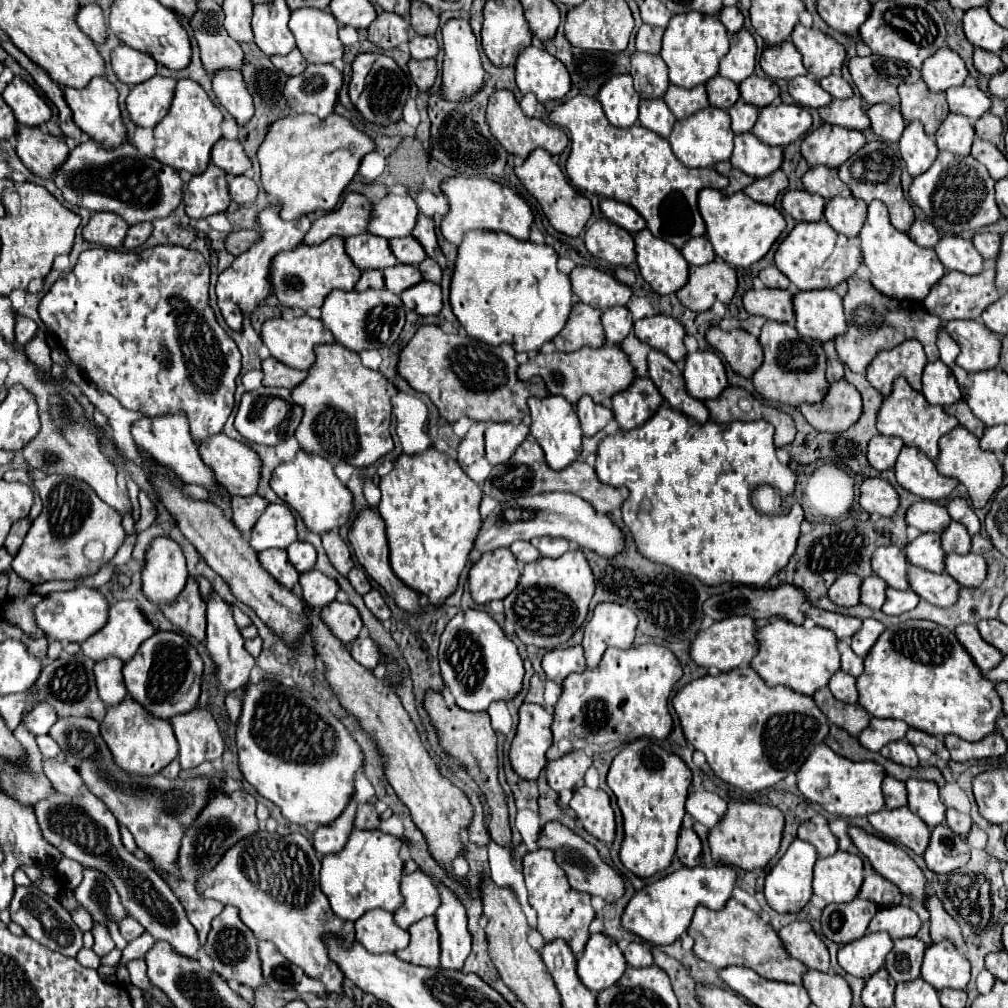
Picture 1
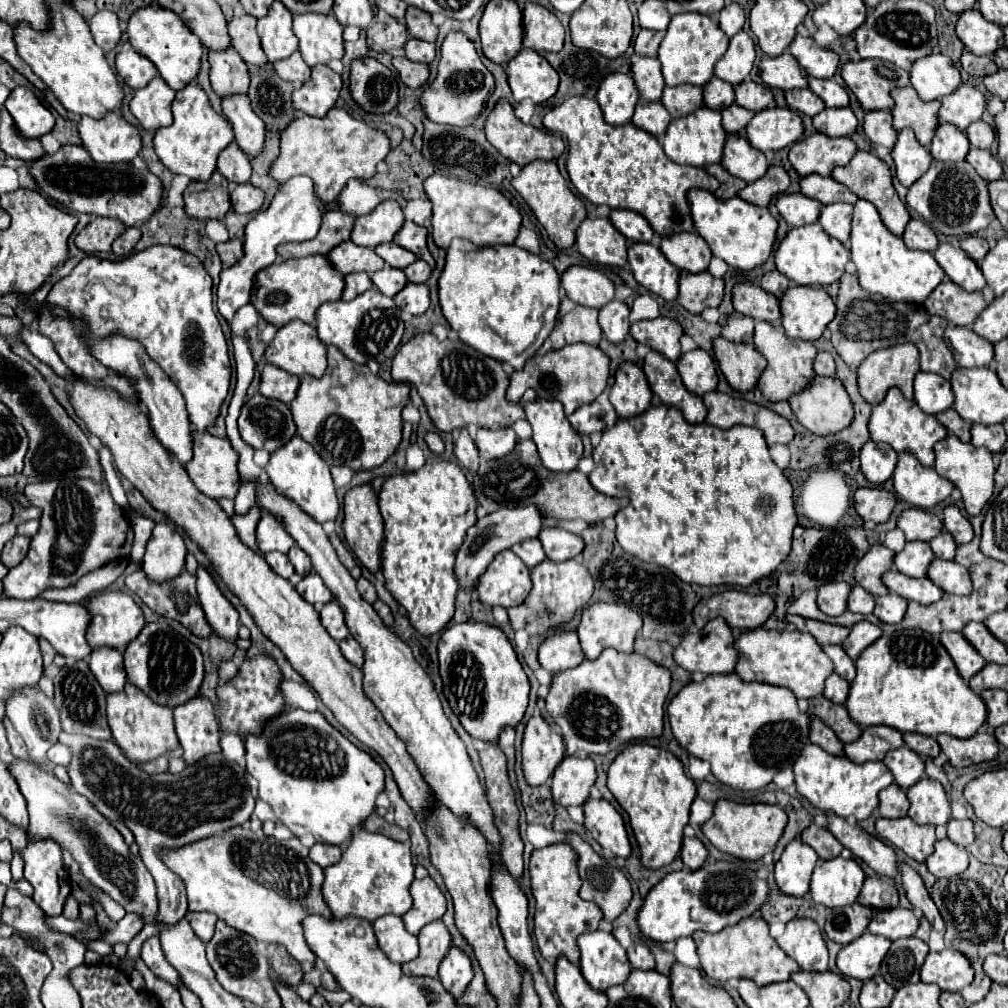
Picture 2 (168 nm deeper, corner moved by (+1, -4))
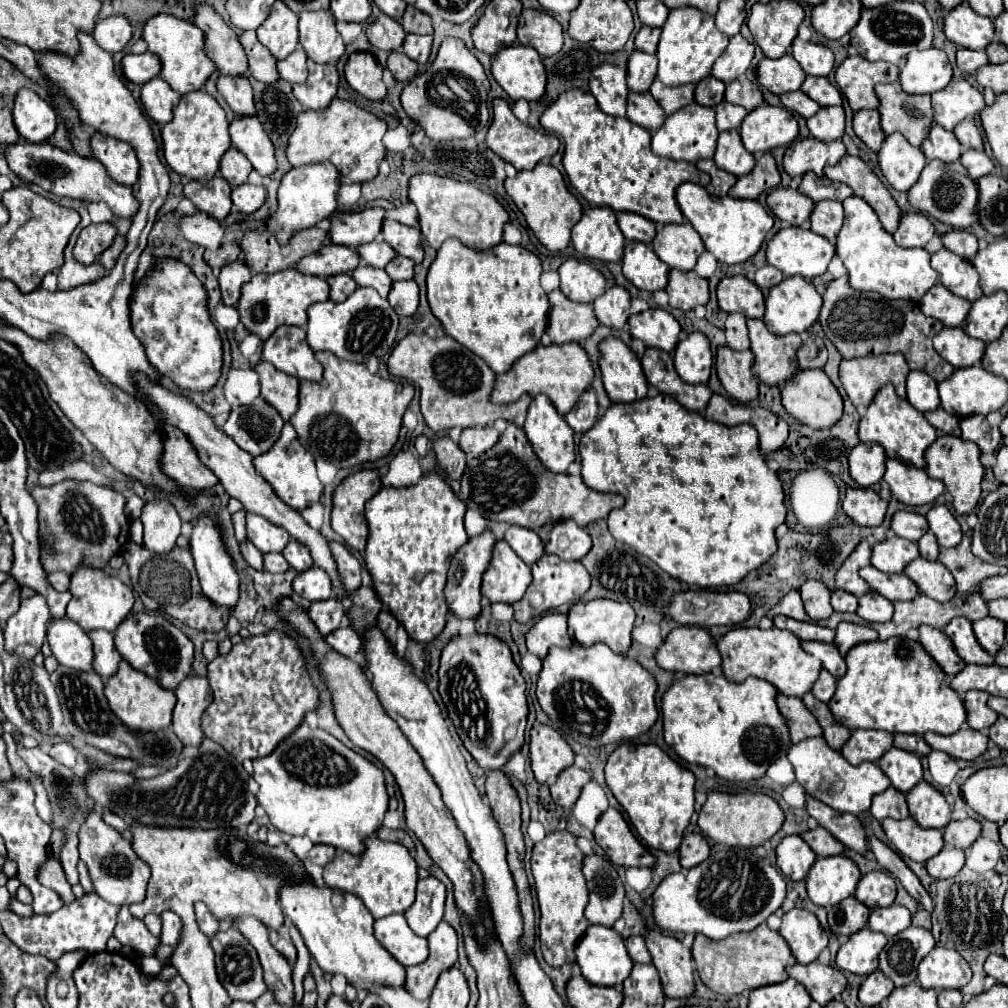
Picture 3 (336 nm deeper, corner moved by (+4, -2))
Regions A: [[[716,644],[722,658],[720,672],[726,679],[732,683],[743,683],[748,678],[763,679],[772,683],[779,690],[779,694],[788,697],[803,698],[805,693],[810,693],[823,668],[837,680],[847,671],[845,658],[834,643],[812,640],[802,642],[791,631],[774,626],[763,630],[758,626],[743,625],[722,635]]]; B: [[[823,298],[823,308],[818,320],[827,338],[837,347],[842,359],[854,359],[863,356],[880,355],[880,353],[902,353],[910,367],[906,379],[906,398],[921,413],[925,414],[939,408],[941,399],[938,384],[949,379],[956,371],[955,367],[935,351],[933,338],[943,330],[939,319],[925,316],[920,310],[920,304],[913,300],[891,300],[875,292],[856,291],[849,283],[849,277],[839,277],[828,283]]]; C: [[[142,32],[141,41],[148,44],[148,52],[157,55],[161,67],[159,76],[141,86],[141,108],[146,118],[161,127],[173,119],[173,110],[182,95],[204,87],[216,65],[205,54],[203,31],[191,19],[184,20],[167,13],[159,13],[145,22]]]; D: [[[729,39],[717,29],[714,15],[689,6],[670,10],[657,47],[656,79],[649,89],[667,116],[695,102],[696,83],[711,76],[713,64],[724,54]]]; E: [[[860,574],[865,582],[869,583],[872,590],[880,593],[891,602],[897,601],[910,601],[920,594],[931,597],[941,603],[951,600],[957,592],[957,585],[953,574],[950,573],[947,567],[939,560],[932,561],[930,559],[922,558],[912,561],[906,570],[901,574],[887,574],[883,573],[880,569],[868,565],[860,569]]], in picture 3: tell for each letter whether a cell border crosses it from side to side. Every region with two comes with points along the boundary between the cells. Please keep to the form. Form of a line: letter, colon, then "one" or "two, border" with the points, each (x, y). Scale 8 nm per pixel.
A: two, border (802, 642), (801, 646), (812, 654), (823, 667)
B: two, border (910, 370), (923, 370), (937, 384)
C: two, border (159, 76), (170, 86), (181, 95)
D: two, border (656, 79), (658, 78), (669, 86), (685, 83), (695, 85)
E: two, border (904, 572), (916, 585), (920, 593)

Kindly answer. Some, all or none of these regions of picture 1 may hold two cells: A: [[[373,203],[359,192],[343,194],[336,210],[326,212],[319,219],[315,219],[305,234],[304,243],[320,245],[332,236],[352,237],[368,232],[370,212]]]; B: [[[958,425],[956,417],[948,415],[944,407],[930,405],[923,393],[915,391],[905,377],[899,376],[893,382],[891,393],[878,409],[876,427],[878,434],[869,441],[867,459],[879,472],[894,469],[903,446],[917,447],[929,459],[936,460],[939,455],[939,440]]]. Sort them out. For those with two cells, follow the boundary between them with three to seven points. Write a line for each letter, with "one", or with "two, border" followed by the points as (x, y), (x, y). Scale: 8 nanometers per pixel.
A: one
B: two, border (878, 434), (898, 436), (905, 445)

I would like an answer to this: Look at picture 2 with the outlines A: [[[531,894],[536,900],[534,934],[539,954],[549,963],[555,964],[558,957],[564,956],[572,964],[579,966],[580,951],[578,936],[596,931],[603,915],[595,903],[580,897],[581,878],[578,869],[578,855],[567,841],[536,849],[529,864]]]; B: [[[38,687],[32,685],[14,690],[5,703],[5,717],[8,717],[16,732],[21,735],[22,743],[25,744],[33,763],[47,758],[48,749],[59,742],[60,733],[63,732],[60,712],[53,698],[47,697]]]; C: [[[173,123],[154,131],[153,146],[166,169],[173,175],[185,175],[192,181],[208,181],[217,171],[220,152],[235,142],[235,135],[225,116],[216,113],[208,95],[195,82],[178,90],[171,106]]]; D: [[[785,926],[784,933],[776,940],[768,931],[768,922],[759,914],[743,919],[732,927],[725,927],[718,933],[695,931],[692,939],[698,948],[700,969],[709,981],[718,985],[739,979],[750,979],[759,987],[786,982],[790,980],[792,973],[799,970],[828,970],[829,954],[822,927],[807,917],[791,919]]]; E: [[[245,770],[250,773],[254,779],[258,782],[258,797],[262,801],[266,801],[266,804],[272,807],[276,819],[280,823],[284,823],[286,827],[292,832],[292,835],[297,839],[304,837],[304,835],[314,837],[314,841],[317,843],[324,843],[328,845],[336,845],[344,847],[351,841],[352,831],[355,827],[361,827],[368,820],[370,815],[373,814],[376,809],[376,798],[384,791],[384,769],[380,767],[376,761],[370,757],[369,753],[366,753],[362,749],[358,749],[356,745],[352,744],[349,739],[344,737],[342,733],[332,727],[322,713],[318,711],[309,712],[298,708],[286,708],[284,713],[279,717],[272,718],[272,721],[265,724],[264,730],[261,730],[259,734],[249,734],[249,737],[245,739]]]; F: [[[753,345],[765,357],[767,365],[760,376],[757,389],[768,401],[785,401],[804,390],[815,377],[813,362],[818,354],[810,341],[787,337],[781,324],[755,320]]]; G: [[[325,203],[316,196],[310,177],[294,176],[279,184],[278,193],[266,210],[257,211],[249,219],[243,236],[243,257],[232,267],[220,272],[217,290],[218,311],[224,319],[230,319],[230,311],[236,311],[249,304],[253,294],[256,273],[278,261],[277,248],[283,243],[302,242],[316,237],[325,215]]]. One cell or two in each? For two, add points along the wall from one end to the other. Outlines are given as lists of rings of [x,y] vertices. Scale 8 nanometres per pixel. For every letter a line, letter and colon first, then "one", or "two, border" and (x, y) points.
A: one
B: one
C: one
D: two, border (776, 940), (775, 942), (778, 946), (800, 969)
E: one
F: one
G: one

